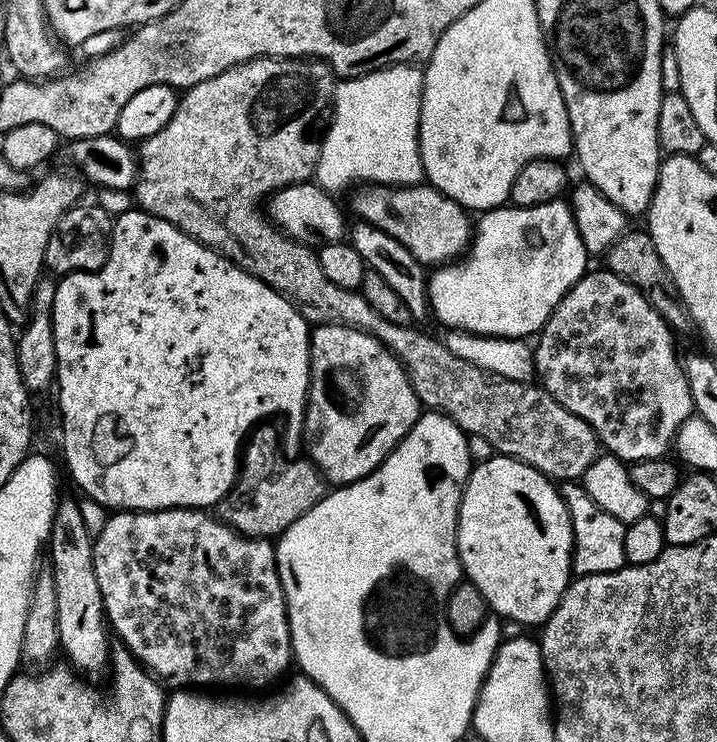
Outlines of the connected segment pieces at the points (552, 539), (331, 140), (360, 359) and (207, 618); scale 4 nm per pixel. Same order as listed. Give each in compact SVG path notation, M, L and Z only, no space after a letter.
M499 454L489 455L489 460L484 460L475 465L472 471L468 473L468 480L464 483L462 495L460 498L460 519L456 522L456 549L460 555L460 567L467 583L473 584L482 594L482 598L497 616L504 620L517 620L519 624L525 626L543 625L545 620L554 614L562 594L568 588L570 581L573 579L572 570L572 547L574 547L574 530L572 529L572 519L568 513L568 503L564 500L564 495L560 493L559 487L548 477L544 476L534 466L526 462L518 462L509 456Z
M394 64L390 68L380 68L376 72L367 72L364 76L341 79L336 85L336 99L330 117L330 123L320 145L320 160L316 163L315 183L329 190L344 188L347 184L356 186L361 182L366 184L390 184L393 186L407 186L409 184L421 183L425 179L424 167L420 161L420 95L423 89L423 71L419 67L409 66L407 64Z
M322 324L311 329L310 339L312 383L302 448L329 485L353 484L396 449L422 415L422 405L396 355L368 332L345 324Z
M162 508L155 512L120 510L109 515L104 529L95 533L93 543L94 573L101 590L104 614L111 631L120 635L119 643L127 648L143 667L157 680L176 690L189 686L199 686L208 690L211 684L221 684L224 688L264 688L272 684L293 663L292 639L288 625L288 607L282 590L280 575L276 569L276 549L267 540L255 540L235 532L223 520L204 510L191 508Z

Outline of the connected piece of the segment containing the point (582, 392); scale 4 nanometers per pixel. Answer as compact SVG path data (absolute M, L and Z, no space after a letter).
M589 270L574 282L568 293L554 306L554 310L548 321L545 322L544 328L535 337L534 372L538 377L540 387L545 388L562 406L566 406L566 410L570 410L570 414L578 414L578 418L582 418L582 422L590 425L594 430L596 439L611 455L625 462L658 458L659 456L667 457L682 422L686 422L694 415L688 375L684 373L681 357L679 355L676 357L676 340L672 336L675 336L673 328L664 320L662 314L658 314L658 310L654 310L654 306L650 306L647 298L634 285L618 278L618 274L607 270L601 270L601 272Z

